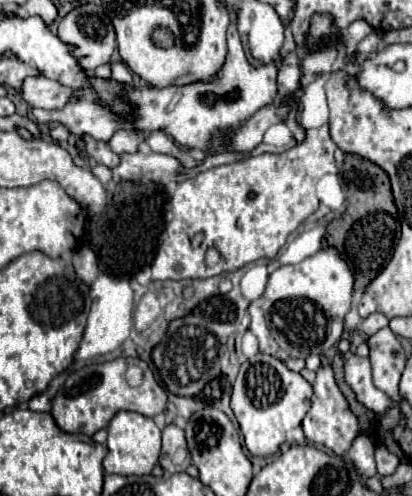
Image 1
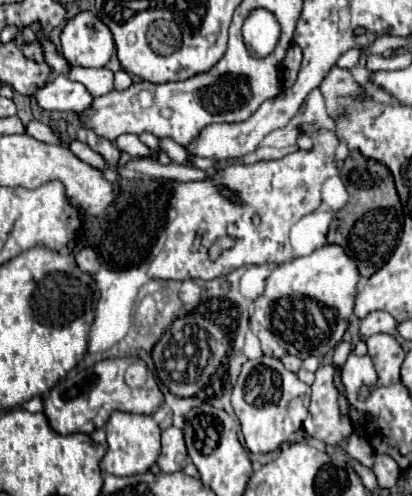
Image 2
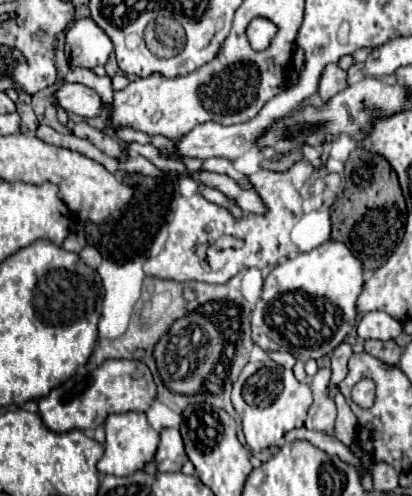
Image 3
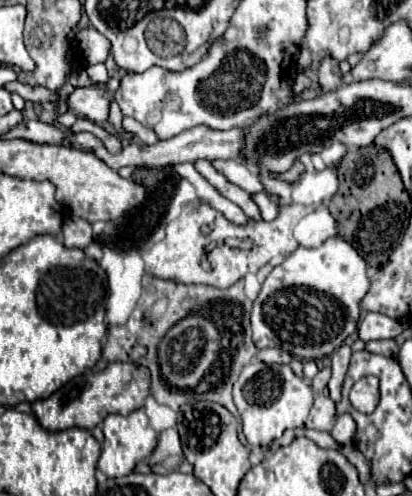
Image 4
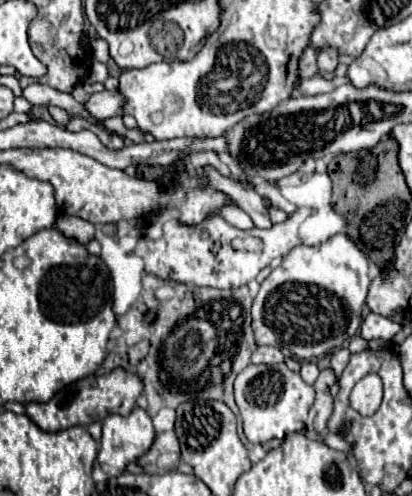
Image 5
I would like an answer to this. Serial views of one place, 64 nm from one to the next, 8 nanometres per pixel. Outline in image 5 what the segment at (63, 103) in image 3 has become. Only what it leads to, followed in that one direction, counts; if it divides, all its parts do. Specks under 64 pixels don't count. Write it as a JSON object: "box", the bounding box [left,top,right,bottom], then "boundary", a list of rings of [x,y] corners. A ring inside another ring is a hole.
{"box":[84,90,124,120],"boundary":[[[102,90],[96,94],[90,94],[88,102],[84,104],[84,108],[88,110],[88,114],[96,120],[108,120],[112,116],[116,116],[122,110],[124,98],[120,96],[120,92],[110,92],[110,90]]]}

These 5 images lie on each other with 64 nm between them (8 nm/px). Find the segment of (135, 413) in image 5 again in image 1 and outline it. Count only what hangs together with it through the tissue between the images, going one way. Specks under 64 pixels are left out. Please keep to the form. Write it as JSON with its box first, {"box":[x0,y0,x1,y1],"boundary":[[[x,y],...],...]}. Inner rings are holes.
{"box":[104,412,160,476],"boundary":[[[118,412],[108,424],[108,456],[104,458],[104,470],[118,476],[142,476],[150,474],[160,456],[160,428],[152,418],[138,412]]]}

